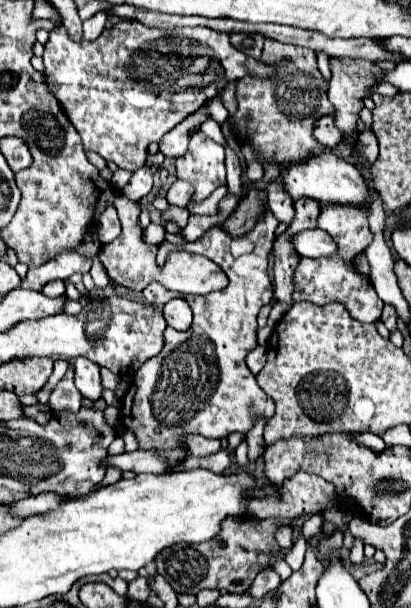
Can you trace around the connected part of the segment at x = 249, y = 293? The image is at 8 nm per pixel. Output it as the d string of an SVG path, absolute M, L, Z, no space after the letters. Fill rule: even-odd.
M265 207L261 217L257 219L255 227L245 235L245 239L253 241L253 245L255 245L253 251L243 253L239 257L233 257L233 253L231 253L231 243L235 239L229 237L225 231L221 231L221 227L212 227L211 231L205 233L199 241L193 241L187 245L175 245L175 243L167 243L167 241L163 241L159 245L159 253L157 253L159 267L165 263L165 257L171 251L189 251L189 253L205 255L207 259L211 259L213 263L217 263L223 269L223 273L229 279L229 285L221 291L213 291L207 295L183 295L177 291L167 291L157 281L151 281L143 289L143 297L159 310L162 310L170 300L170 296L183 297L193 311L193 325L187 331L165 331L163 353L159 353L159 357L153 357L147 363L143 363L133 373L129 393L121 401L121 421L127 429L131 429L137 435L139 447L143 447L143 449L175 449L175 445L183 447L177 439L183 433L199 433L209 439L223 439L233 431L247 433L253 427L253 421L257 417L271 419L271 413L275 413L275 405L273 405L271 397L267 397L263 393L263 389L259 389L255 375L245 365L245 355L253 347L257 347L257 313L263 305L269 303L269 299L273 295L273 283L267 275L267 257L269 257L271 245L275 241L277 225L279 225L277 217L271 213L269 207Z

